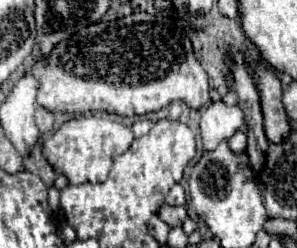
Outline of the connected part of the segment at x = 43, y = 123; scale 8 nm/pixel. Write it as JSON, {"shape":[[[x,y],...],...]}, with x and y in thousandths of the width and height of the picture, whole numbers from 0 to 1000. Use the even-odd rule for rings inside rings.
{"shape":[[[135,427],[135,435],[121,444],[121,508],[128,508],[141,532],[168,532],[168,524],[175,524],[175,492],[182,492],[182,460]]]}

